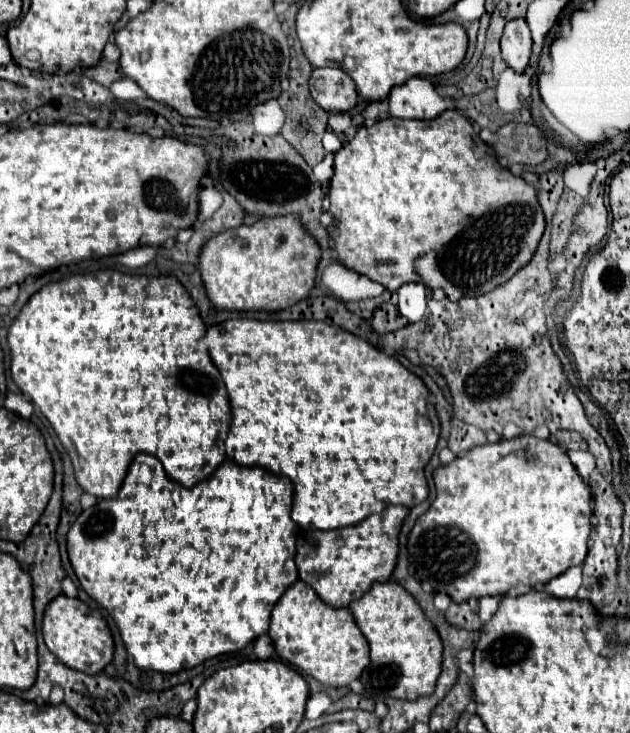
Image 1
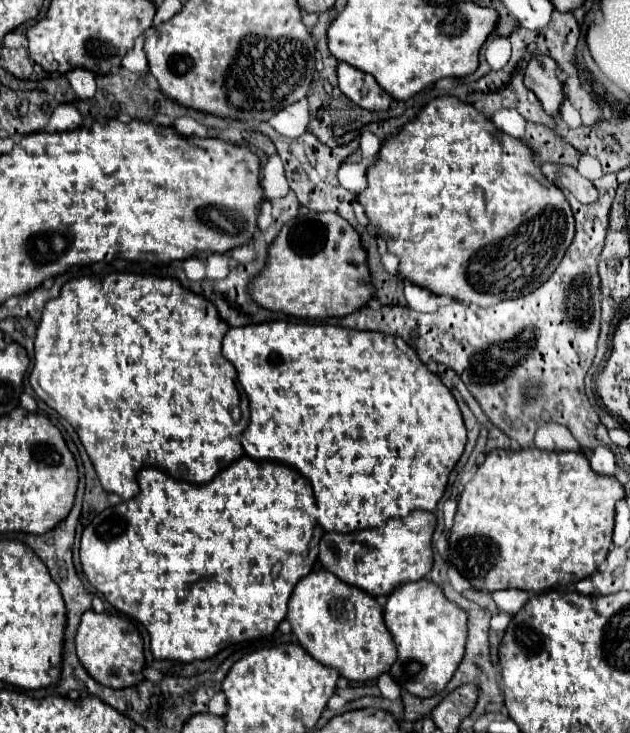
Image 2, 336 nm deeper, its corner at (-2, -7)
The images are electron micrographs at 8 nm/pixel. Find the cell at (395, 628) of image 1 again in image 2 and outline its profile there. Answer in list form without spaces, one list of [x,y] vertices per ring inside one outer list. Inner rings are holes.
[[[423,578],[417,582],[397,586],[387,596],[387,602],[383,606],[383,618],[397,646],[397,660],[389,670],[393,680],[401,688],[413,692],[413,696],[419,698],[439,694],[455,674],[465,654],[465,640],[467,640],[465,610],[459,610],[459,606],[445,600],[441,588],[431,580]]]

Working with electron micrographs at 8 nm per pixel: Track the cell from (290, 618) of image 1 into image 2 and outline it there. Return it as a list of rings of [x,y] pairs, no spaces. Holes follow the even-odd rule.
[[[327,570],[307,574],[289,598],[287,620],[297,644],[323,666],[335,668],[349,682],[369,682],[385,674],[397,658],[393,638],[383,622],[383,608],[367,592],[349,586]]]

